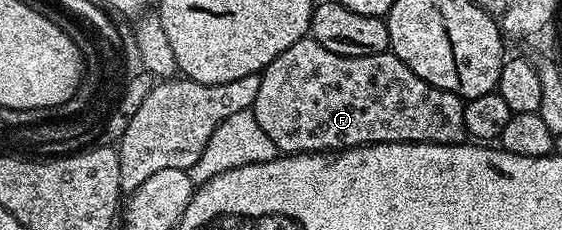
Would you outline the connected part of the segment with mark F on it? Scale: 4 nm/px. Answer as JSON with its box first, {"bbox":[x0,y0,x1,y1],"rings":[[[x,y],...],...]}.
{"bbox":[253,36,467,155],"rings":[[[306,36],[293,43],[293,47],[281,51],[281,55],[277,55],[277,59],[273,59],[273,63],[263,70],[253,112],[265,135],[273,139],[276,150],[280,154],[290,155],[326,153],[352,149],[358,145],[402,141],[457,145],[467,137],[464,104],[464,98],[441,87],[433,87],[425,83],[425,79],[413,75],[413,71],[409,71],[409,67],[405,67],[405,63],[401,63],[401,59],[397,59],[390,51],[346,57],[329,51],[329,47],[321,47],[321,43]]]}

